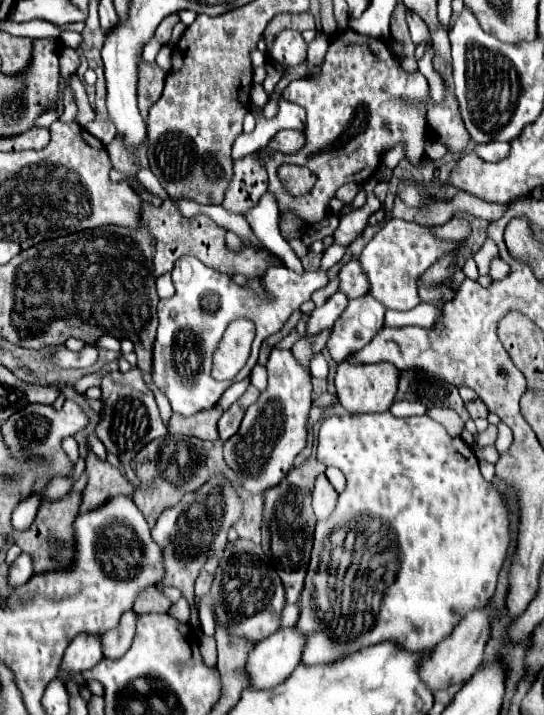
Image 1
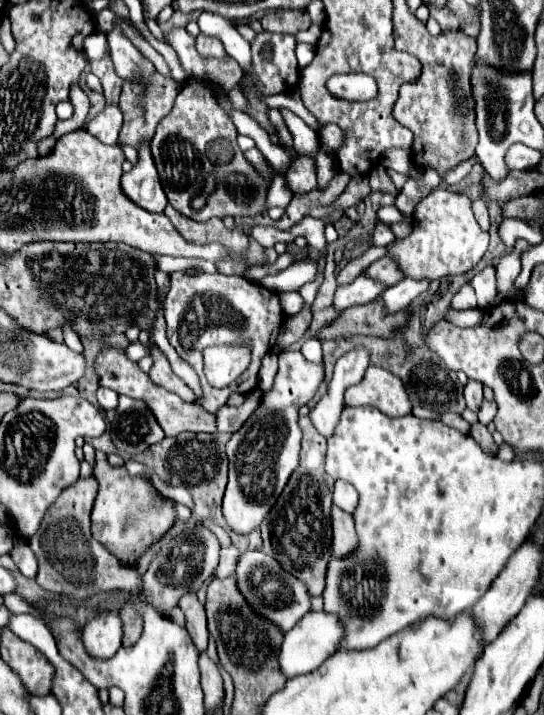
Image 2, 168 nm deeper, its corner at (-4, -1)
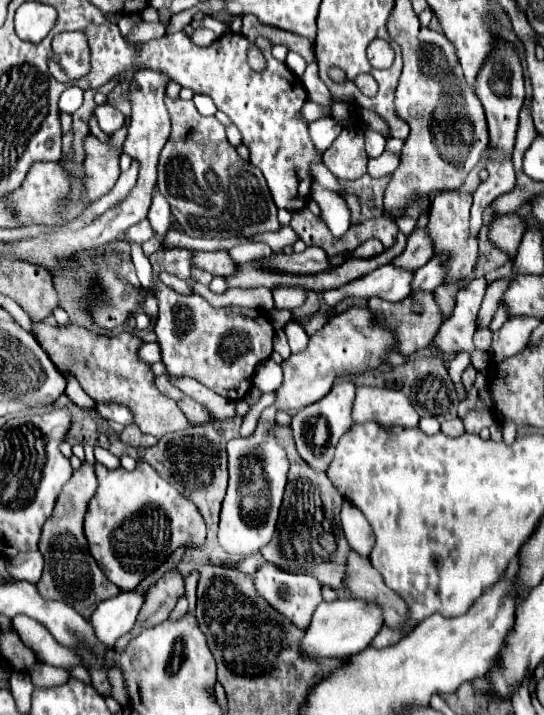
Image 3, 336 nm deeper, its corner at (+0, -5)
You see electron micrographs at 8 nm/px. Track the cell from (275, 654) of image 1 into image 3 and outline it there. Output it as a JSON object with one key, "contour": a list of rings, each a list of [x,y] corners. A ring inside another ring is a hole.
{"contour":[[[344,598],[334,602],[322,602],[314,616],[310,626],[306,628],[298,648],[302,658],[306,660],[320,660],[320,658],[346,658],[350,654],[358,654],[364,650],[372,638],[378,634],[380,626],[384,624],[382,612],[378,606],[358,600],[358,598]]]}

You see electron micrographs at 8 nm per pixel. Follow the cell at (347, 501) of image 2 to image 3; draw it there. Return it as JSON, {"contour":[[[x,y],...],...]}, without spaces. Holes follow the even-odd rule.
{"contour":[[[344,500],[340,508],[340,522],[348,544],[356,548],[356,552],[368,556],[372,550],[372,528],[368,526],[362,510],[356,508],[352,502]]]}

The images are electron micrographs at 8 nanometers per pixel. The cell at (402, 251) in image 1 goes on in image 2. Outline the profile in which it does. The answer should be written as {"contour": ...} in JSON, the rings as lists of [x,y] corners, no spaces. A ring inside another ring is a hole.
{"contour":[[[438,186],[416,206],[410,236],[404,240],[396,240],[388,256],[398,262],[406,276],[436,280],[474,270],[486,250],[488,232],[482,232],[482,228],[478,226],[472,212],[472,200],[466,194],[450,192]]]}

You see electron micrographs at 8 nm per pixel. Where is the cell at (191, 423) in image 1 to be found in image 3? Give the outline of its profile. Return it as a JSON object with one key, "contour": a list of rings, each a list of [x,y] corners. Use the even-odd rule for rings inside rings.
{"contour":[[[34,322],[34,330],[36,330],[40,346],[48,352],[50,360],[56,364],[58,370],[72,372],[76,376],[76,380],[80,382],[82,390],[94,402],[112,400],[112,402],[120,402],[120,404],[128,406],[136,424],[146,434],[152,434],[160,440],[168,432],[182,432],[182,430],[194,426],[184,416],[184,412],[178,408],[176,402],[172,402],[170,398],[166,398],[164,394],[160,394],[156,390],[154,374],[152,374],[150,366],[140,362],[140,358],[136,358],[136,350],[142,342],[138,336],[122,332],[118,336],[106,338],[106,336],[94,334],[94,332],[74,326],[74,324],[70,324],[66,328],[58,328],[58,326],[54,328],[54,326],[46,326],[42,322],[40,324]]]}

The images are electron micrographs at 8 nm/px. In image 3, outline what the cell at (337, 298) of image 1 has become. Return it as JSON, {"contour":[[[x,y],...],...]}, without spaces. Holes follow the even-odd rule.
{"contour":[[[386,264],[340,288],[326,290],[324,300],[328,306],[336,306],[346,298],[372,298],[372,296],[378,296],[388,302],[400,302],[408,296],[408,284],[412,282],[412,274],[414,272],[410,270],[396,270],[396,266]]]}

